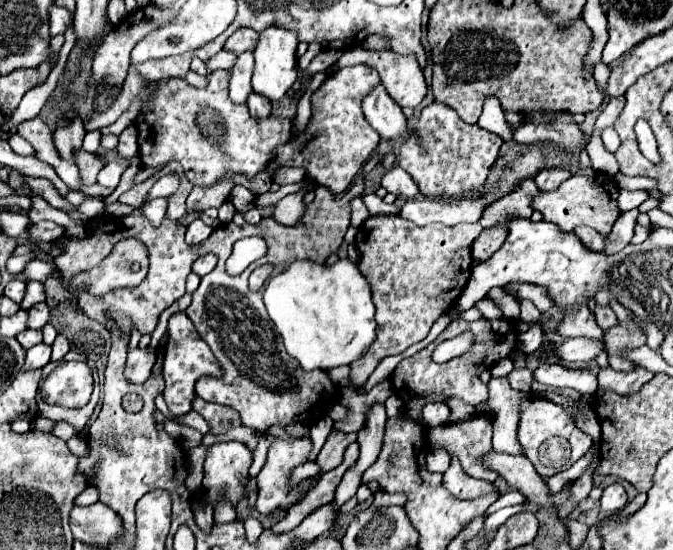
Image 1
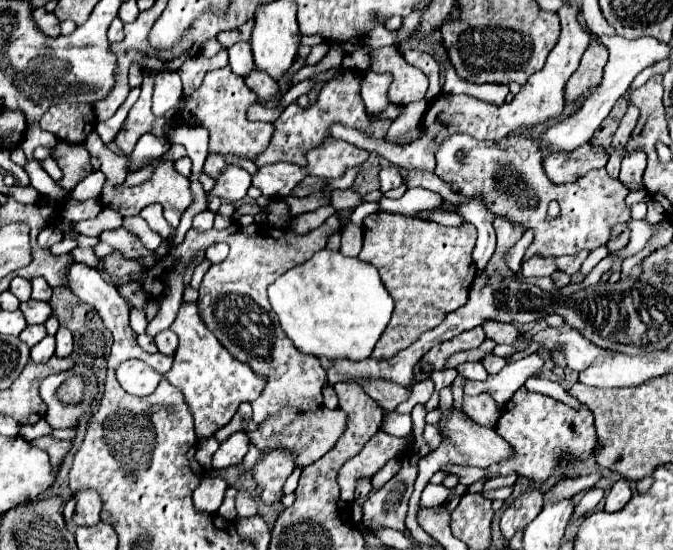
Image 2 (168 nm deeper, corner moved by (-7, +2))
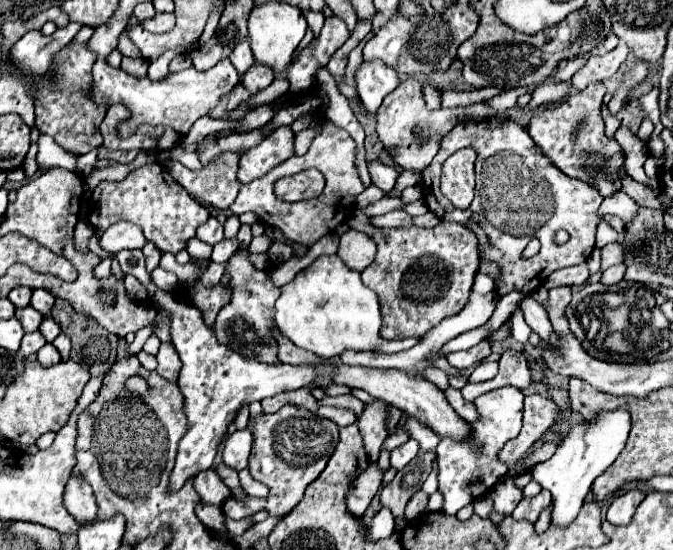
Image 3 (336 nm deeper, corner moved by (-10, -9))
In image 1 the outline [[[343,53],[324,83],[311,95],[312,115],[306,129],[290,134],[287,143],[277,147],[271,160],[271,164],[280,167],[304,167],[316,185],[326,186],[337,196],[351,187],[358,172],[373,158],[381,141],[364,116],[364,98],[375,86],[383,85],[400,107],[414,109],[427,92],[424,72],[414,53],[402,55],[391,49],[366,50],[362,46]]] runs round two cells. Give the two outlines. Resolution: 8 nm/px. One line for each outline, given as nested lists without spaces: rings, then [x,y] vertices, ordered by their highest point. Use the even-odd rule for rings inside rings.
[[[356,47],[355,49],[347,49],[343,52],[342,57],[339,58],[332,69],[339,69],[342,67],[349,67],[358,64],[371,66],[376,69],[380,75],[381,85],[384,86],[386,92],[392,96],[392,99],[400,105],[400,107],[416,108],[418,104],[424,100],[427,92],[427,84],[424,76],[423,69],[417,61],[417,55],[412,53],[402,55],[393,53],[393,50],[366,50],[364,47]]]
[[[358,64],[339,69],[332,69],[328,72],[324,83],[311,95],[312,112],[311,118],[304,131],[290,134],[287,143],[277,147],[273,155],[271,164],[280,165],[285,168],[304,167],[307,176],[318,186],[326,186],[332,190],[334,195],[339,196],[341,192],[351,187],[358,172],[363,169],[366,162],[373,158],[378,144],[380,144],[380,135],[374,131],[372,125],[368,123],[364,116],[363,100],[372,92],[375,86],[381,85],[380,75],[376,69],[371,66]]]

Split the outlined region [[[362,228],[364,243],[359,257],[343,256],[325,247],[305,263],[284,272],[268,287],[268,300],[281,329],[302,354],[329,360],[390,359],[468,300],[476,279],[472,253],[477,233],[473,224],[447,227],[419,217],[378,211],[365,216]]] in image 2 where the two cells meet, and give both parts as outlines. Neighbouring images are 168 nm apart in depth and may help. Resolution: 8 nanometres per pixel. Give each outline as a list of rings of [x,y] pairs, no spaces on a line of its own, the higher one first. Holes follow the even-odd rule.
[[[385,211],[365,216],[362,228],[364,243],[358,258],[361,262],[371,264],[378,270],[385,290],[394,301],[392,318],[375,344],[371,357],[390,359],[396,356],[397,352],[402,352],[410,347],[410,344],[414,344],[423,332],[435,328],[449,312],[454,312],[455,309],[462,308],[466,304],[476,279],[476,267],[472,258],[477,239],[476,228],[471,223],[465,223],[459,227],[447,227],[427,219]]]
[[[329,247],[274,280],[268,287],[268,300],[299,352],[329,360],[370,358],[394,309],[375,267]]]

